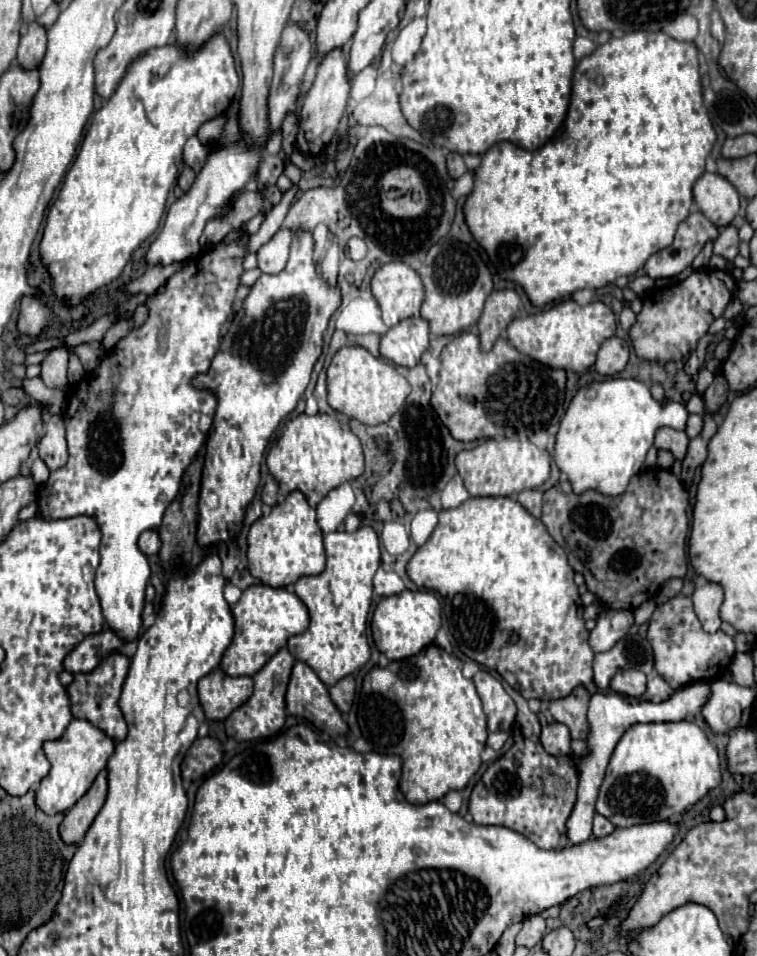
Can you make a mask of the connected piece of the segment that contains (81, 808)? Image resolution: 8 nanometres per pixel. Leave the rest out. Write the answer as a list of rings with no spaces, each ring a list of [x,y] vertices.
[[[102,771],[96,777],[90,791],[64,815],[64,821],[60,823],[60,837],[64,839],[64,843],[78,845],[84,839],[88,827],[92,825],[92,821],[96,819],[98,811],[106,801],[106,793],[108,793],[106,771]]]

